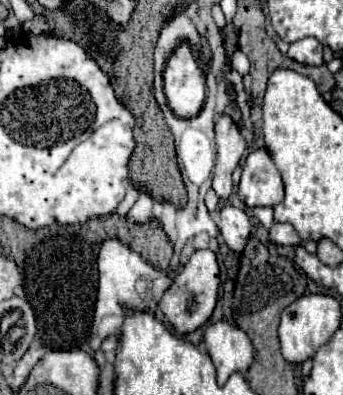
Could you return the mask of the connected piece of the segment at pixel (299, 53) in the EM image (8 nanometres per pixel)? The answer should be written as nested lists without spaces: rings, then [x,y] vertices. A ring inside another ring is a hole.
[[[305,37],[291,43],[287,57],[305,65],[323,65],[323,47],[315,37]]]

